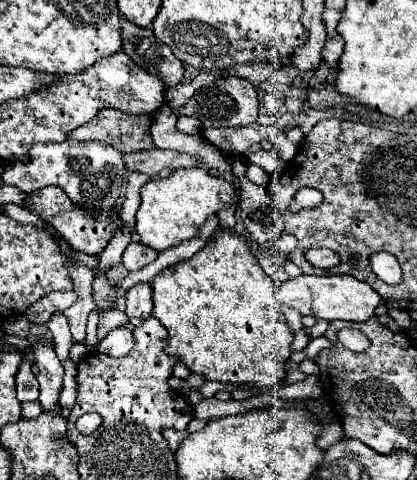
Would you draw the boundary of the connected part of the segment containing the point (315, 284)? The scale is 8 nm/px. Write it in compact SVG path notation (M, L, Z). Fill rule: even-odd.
M299 275L295 279L287 279L279 287L279 301L287 307L297 309L301 315L311 315L317 321L367 321L375 307L381 305L381 297L373 291L367 283L351 277L351 275L337 275L337 277L315 277L315 275Z

